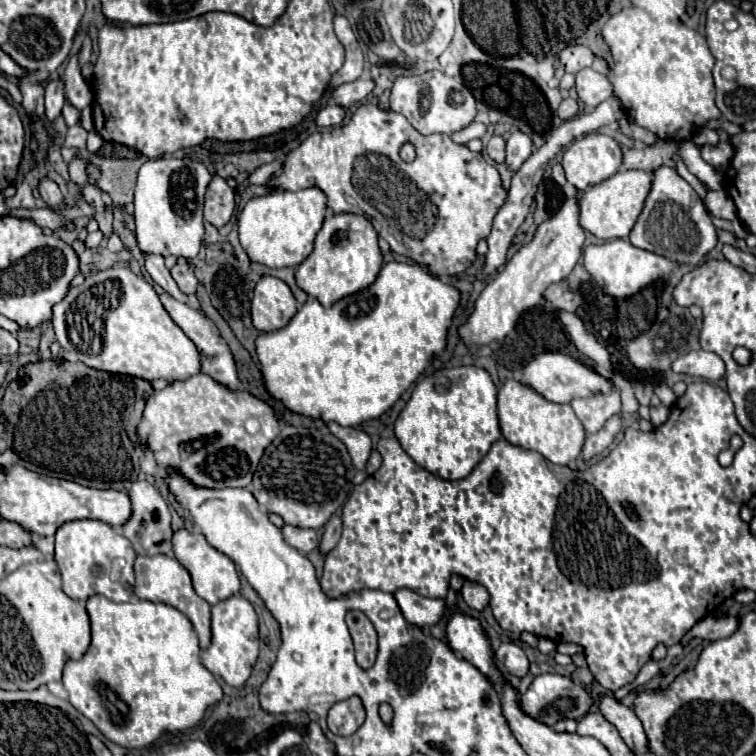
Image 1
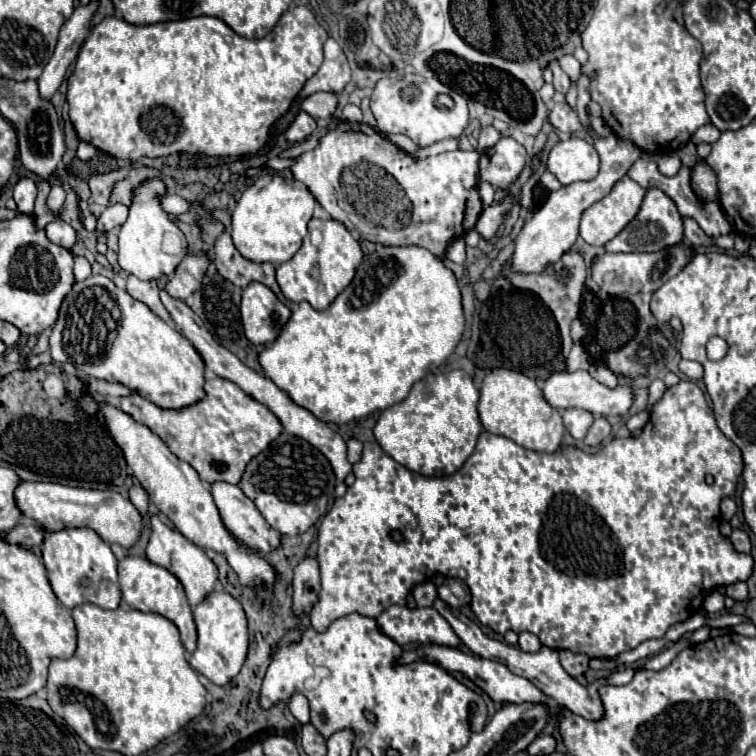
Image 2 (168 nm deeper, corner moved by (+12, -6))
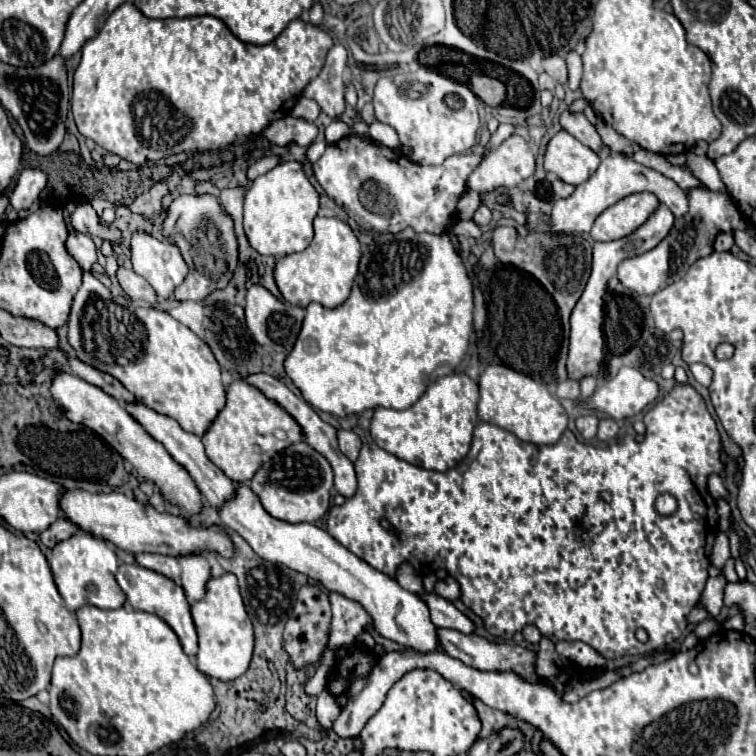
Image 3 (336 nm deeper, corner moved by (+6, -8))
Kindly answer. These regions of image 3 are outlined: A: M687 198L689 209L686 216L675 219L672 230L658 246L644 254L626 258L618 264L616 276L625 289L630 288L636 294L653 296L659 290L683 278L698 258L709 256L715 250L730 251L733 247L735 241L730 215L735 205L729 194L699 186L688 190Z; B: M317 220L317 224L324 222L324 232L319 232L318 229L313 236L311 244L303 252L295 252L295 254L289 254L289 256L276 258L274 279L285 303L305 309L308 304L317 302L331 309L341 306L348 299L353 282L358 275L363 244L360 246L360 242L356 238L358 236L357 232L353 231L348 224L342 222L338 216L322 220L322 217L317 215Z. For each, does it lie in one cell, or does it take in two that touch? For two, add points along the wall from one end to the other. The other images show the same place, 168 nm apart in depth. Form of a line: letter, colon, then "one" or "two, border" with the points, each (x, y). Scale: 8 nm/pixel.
A: two, border (732, 233), (720, 232), (714, 238), (712, 244), (714, 250)
B: one

